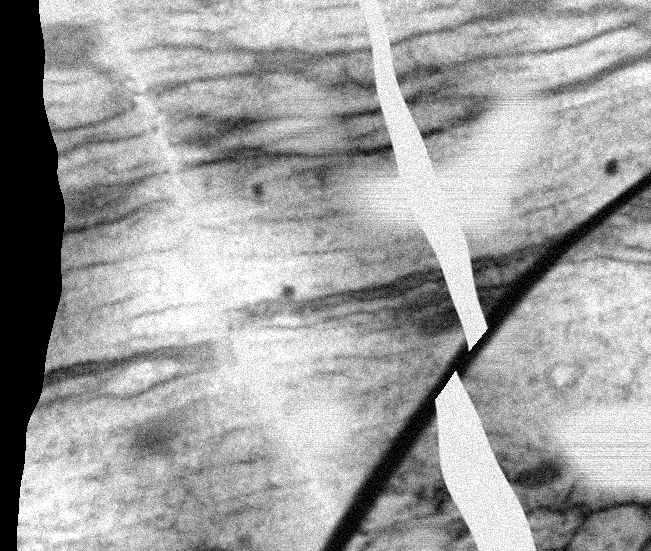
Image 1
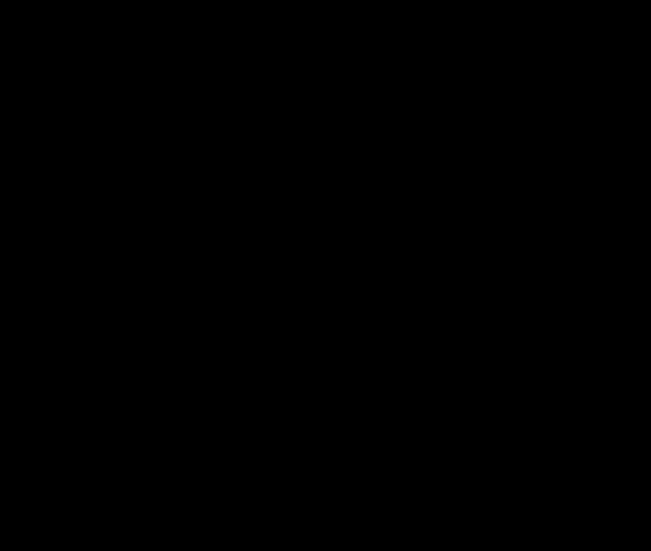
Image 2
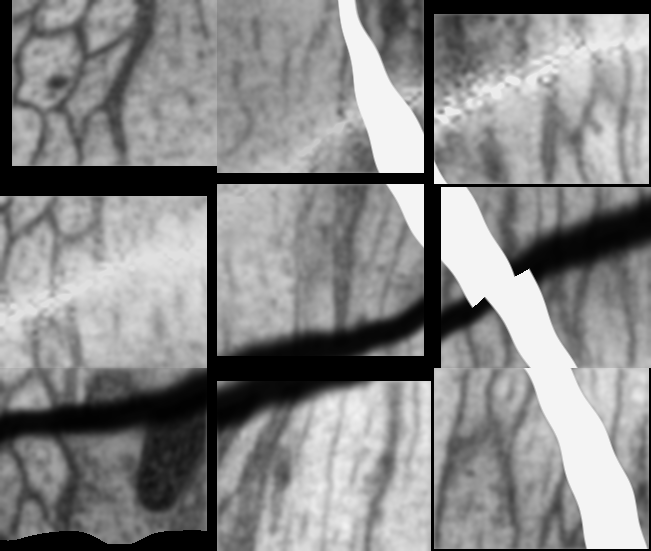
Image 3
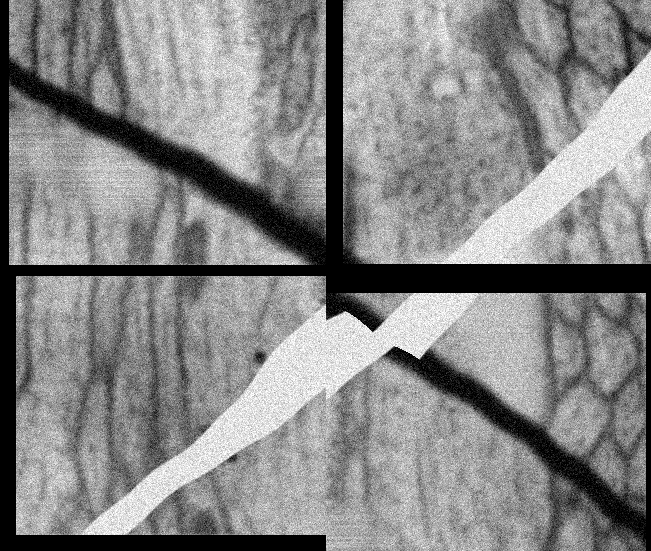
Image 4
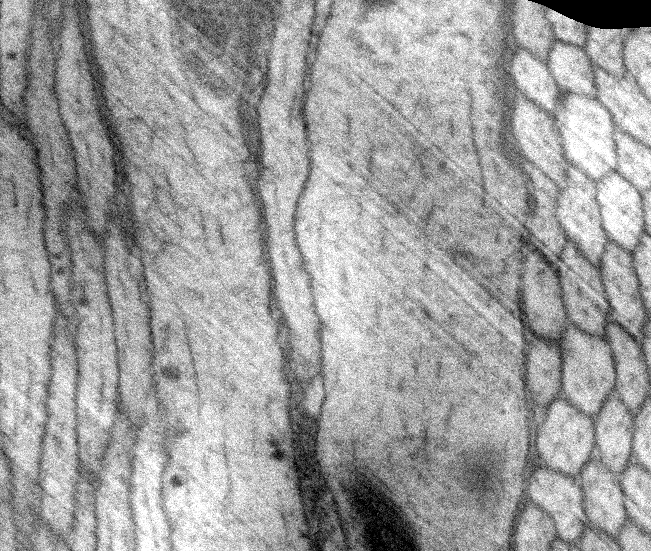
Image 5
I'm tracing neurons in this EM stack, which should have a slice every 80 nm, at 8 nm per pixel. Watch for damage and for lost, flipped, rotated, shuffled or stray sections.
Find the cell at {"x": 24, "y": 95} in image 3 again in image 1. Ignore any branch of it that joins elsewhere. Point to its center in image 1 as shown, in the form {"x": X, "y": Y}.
{"x": 614, "y": 534}

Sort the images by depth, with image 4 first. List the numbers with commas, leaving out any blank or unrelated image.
4, 1, 5, 3

